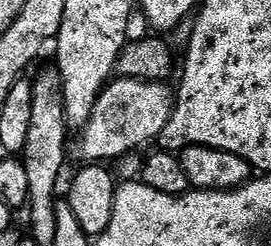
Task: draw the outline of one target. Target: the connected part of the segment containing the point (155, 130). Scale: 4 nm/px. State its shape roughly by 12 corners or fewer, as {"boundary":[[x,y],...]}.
{"boundary":[[107,82],[78,155],[98,165],[159,138],[174,112],[166,83]]}

